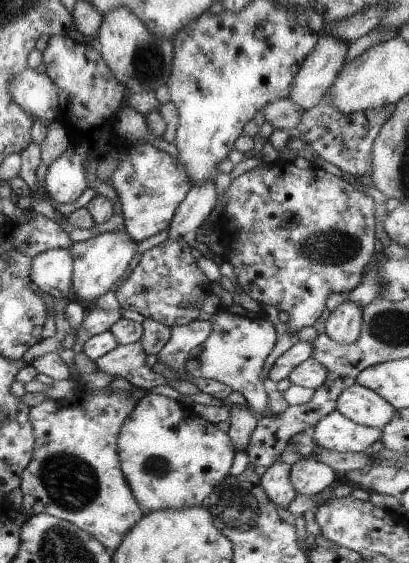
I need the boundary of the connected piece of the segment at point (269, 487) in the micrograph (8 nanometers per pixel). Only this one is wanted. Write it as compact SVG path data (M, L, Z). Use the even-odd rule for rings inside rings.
M276 461L270 464L259 477L259 484L264 490L265 497L282 509L287 509L296 495L288 479L289 469L287 463Z

